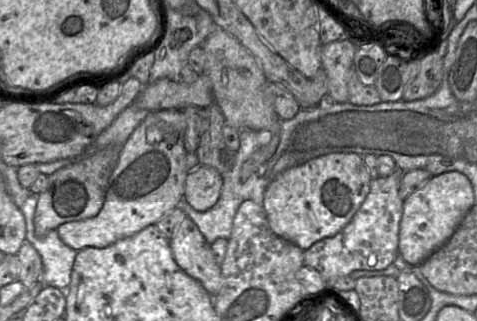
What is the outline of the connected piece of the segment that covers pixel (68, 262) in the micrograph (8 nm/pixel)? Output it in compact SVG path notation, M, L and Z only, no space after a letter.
M32 193L21 207L26 222L26 237L39 253L43 271L41 281L46 286L61 290L68 288L71 281L71 272L78 251L62 242L57 230L52 230L43 238L35 235L34 215L38 203L38 195Z

